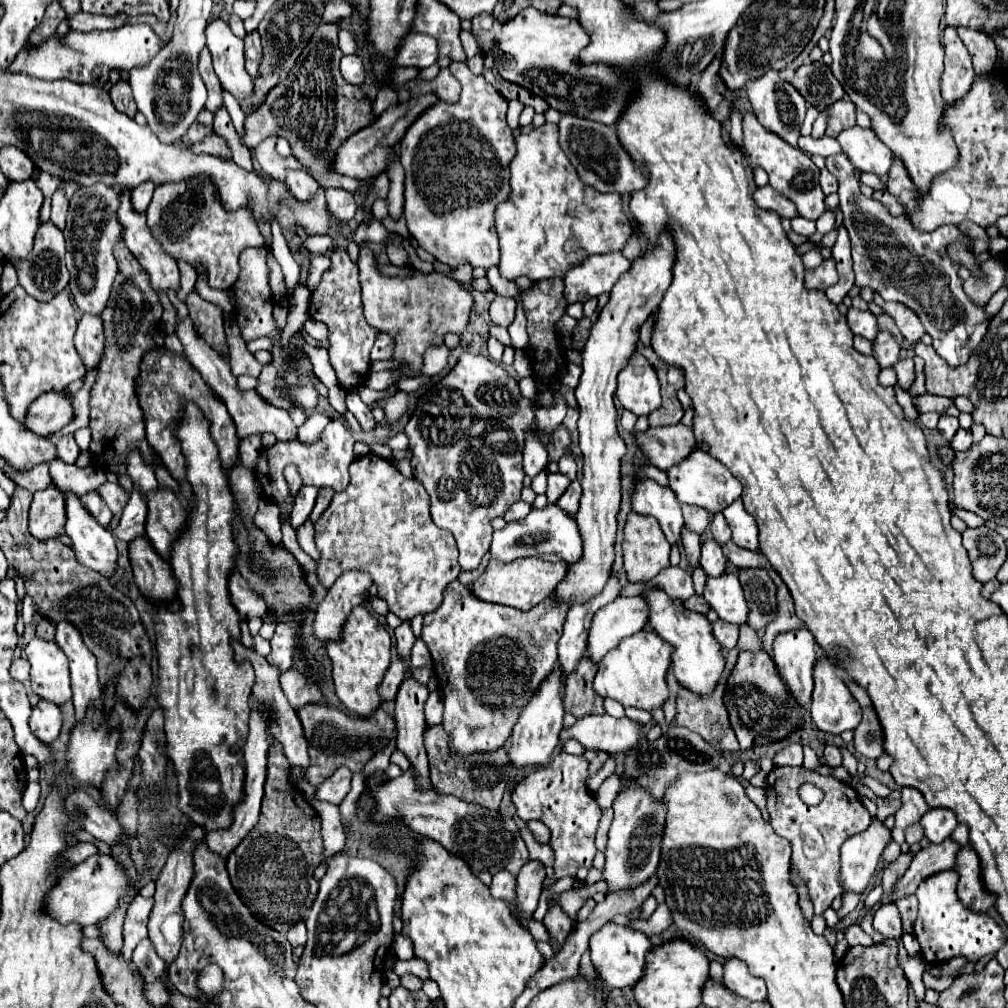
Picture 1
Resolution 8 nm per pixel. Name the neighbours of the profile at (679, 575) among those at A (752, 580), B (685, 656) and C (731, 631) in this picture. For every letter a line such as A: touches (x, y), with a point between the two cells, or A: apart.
A: apart
B: touches (666, 592)
C: apart

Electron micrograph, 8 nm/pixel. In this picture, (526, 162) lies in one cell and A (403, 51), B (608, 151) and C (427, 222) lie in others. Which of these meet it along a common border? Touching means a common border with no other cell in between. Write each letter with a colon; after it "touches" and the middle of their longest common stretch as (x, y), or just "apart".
A: apart
B: touches (577, 172)
C: touches (502, 201)

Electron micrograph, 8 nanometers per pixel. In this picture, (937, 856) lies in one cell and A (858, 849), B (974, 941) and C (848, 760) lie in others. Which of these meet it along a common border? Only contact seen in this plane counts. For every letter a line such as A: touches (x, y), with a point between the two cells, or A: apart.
A: apart
B: touches (932, 874)
C: apart

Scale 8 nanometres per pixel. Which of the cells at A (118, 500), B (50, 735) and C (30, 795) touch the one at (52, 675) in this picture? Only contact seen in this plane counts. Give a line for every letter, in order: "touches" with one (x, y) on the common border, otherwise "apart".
A: apart
B: touches (51, 701)
C: apart

